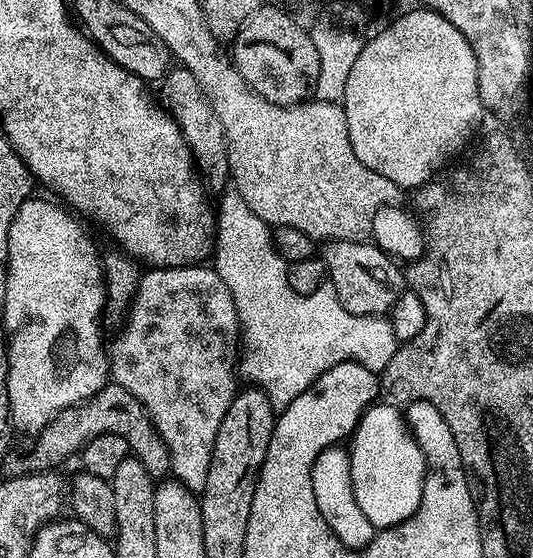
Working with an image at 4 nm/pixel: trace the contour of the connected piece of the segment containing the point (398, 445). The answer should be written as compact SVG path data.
M373 403L362 414L355 425L350 441L350 471L352 472L353 491L356 502L376 530L398 526L410 519L419 507L423 494L423 480L426 478L426 458L423 456L418 442L413 438L401 409L393 403Z

